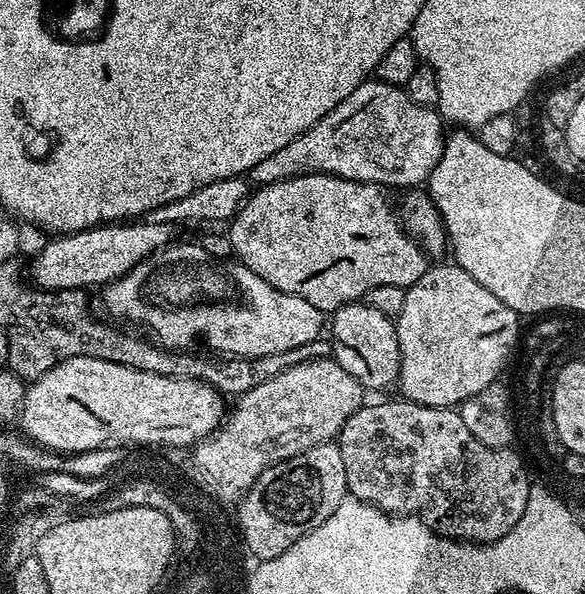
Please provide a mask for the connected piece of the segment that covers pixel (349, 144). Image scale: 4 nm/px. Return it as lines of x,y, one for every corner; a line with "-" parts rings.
376,79
362,81
347,99
339,102
319,123
315,123
305,133
300,133
287,147
267,155
251,167
247,174
250,186
260,187
286,181
292,177
298,177
304,173
330,173
343,179
352,181
367,181
370,185
390,187
395,185
409,189
417,187
419,183
424,184
430,173
433,172
435,164
442,157
445,148
445,130
443,131
443,119
434,108
428,105
415,103
399,85
388,85

